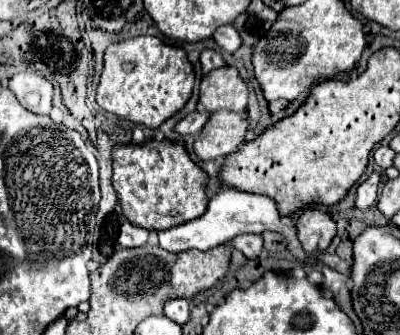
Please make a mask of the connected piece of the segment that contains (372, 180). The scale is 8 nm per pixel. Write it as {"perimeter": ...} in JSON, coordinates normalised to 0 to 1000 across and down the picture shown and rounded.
{"perimeter":[[[938,510],[918,540],[908,540],[893,558],[893,588],[888,588],[888,624],[918,630],[943,594],[943,552],[948,552],[948,516]]]}

